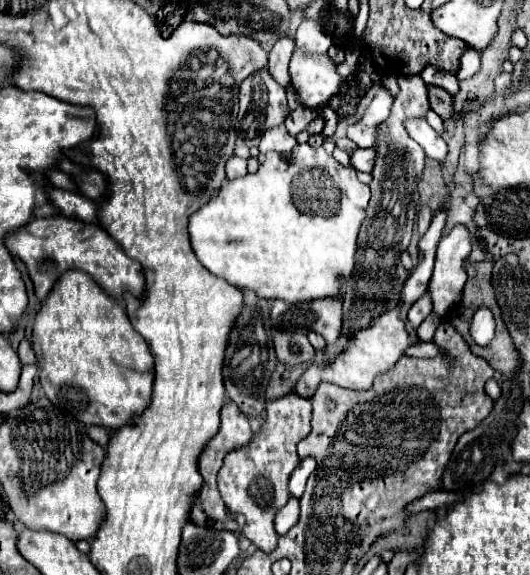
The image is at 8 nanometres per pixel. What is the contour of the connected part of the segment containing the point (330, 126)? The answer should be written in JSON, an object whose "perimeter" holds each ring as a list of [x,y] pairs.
{"perimeter":[[[326,105],[322,109],[322,116],[325,121],[322,135],[323,136],[333,135],[338,124],[338,119],[339,119],[338,114],[333,109],[331,109],[328,105]]]}

